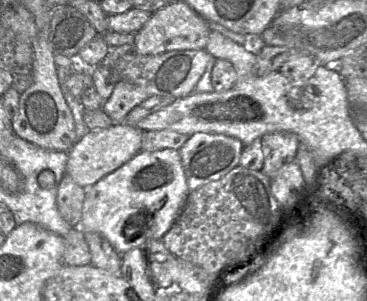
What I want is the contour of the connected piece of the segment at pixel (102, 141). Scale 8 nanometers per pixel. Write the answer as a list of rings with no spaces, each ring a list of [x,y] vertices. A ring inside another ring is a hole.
[[[122,122],[102,130],[90,130],[77,141],[68,153],[66,174],[81,187],[94,185],[114,172],[141,151],[143,132],[136,126]]]

